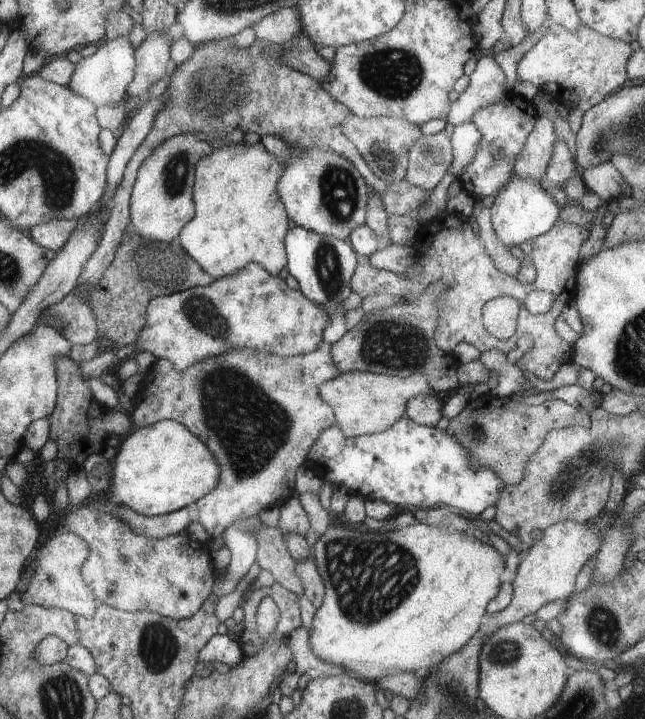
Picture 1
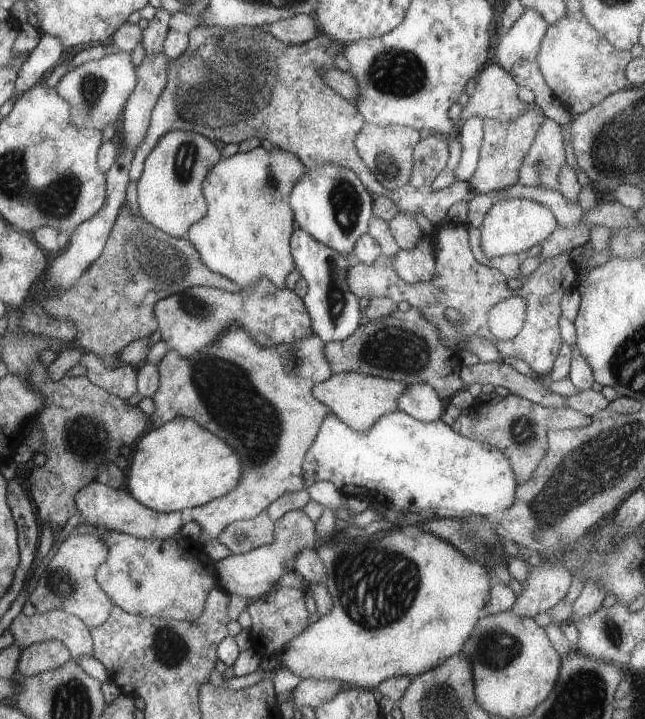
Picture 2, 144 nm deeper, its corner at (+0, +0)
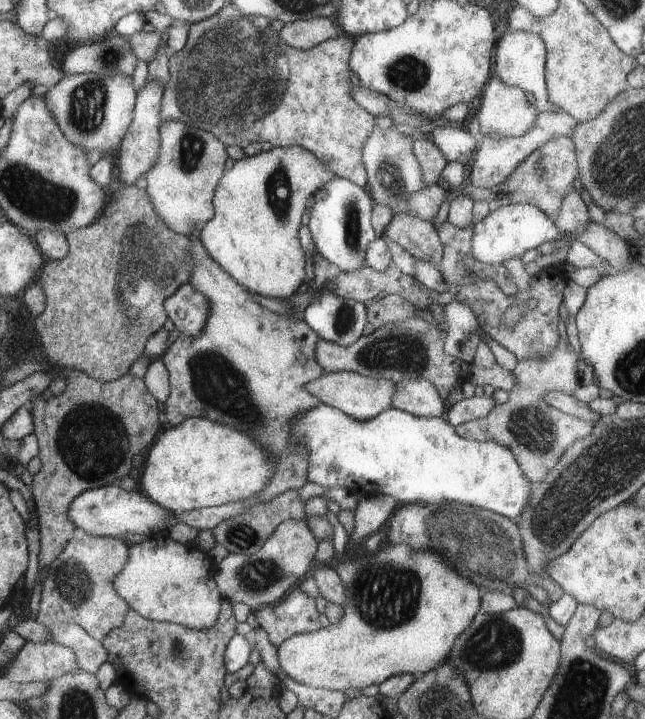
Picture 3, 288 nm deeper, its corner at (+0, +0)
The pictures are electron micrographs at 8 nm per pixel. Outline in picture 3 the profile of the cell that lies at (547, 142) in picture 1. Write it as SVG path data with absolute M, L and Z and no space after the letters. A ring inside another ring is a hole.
M555 136L547 140L543 146L539 146L535 152L531 152L499 188L493 190L493 198L499 198L499 206L507 204L527 204L537 210L541 210L547 218L557 218L561 200L567 192L579 188L579 168L577 168L577 156L573 140L567 136Z

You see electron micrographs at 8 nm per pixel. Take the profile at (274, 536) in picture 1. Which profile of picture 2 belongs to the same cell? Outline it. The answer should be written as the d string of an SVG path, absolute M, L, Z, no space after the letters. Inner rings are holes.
M263 510L257 518L231 522L217 536L217 540L231 550L231 556L241 556L255 548L269 546L273 542L273 530L275 530L275 522L271 522L267 512Z

